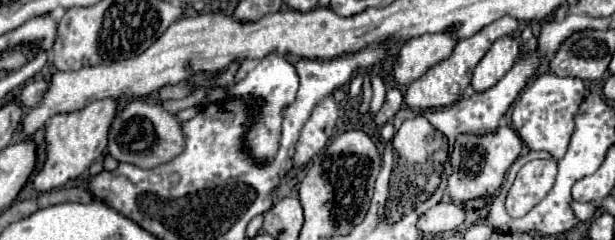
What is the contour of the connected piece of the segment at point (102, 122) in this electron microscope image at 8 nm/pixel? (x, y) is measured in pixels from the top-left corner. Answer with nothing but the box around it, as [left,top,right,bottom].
[34,98,118,192]

